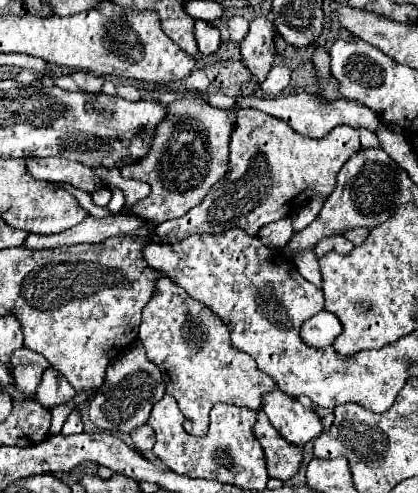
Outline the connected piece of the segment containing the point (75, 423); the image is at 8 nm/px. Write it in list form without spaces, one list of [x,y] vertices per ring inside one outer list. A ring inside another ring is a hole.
[[[71,413],[69,419],[65,421],[63,429],[61,429],[61,435],[73,435],[73,433],[81,433],[83,431],[83,421],[77,413]]]

